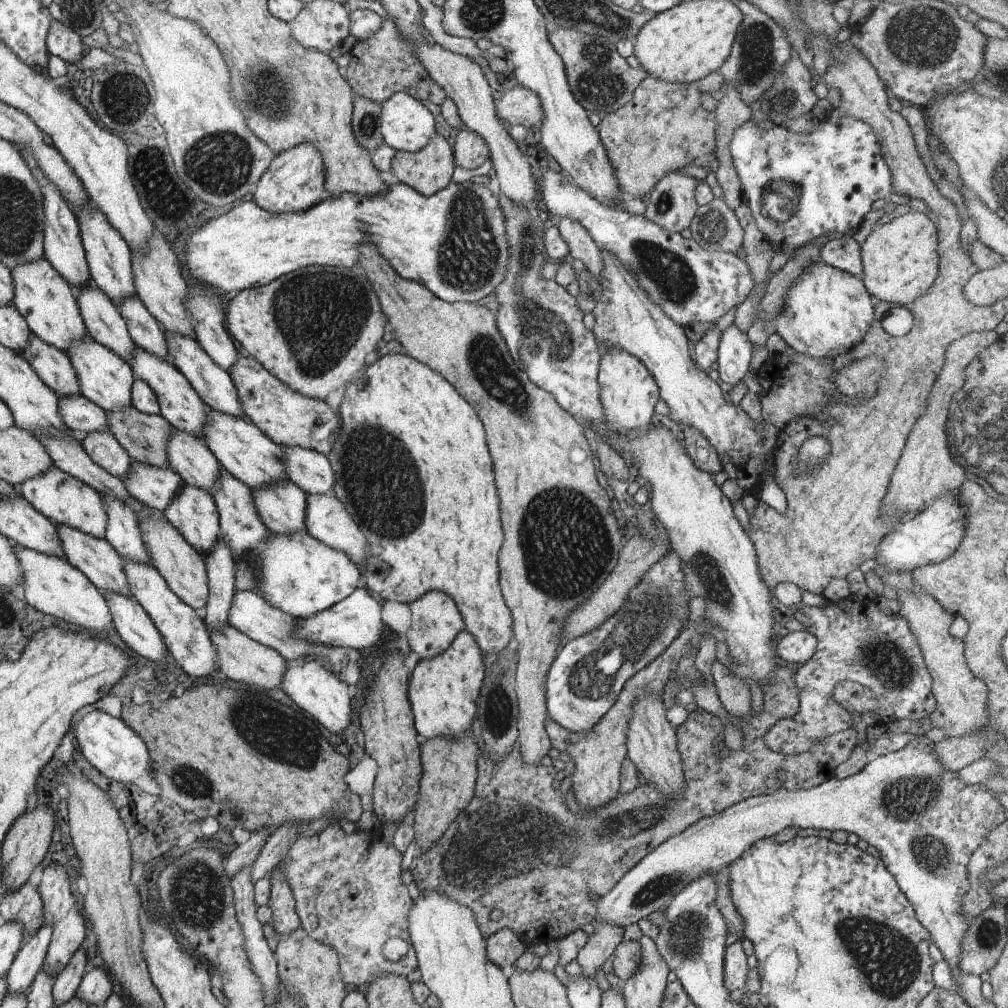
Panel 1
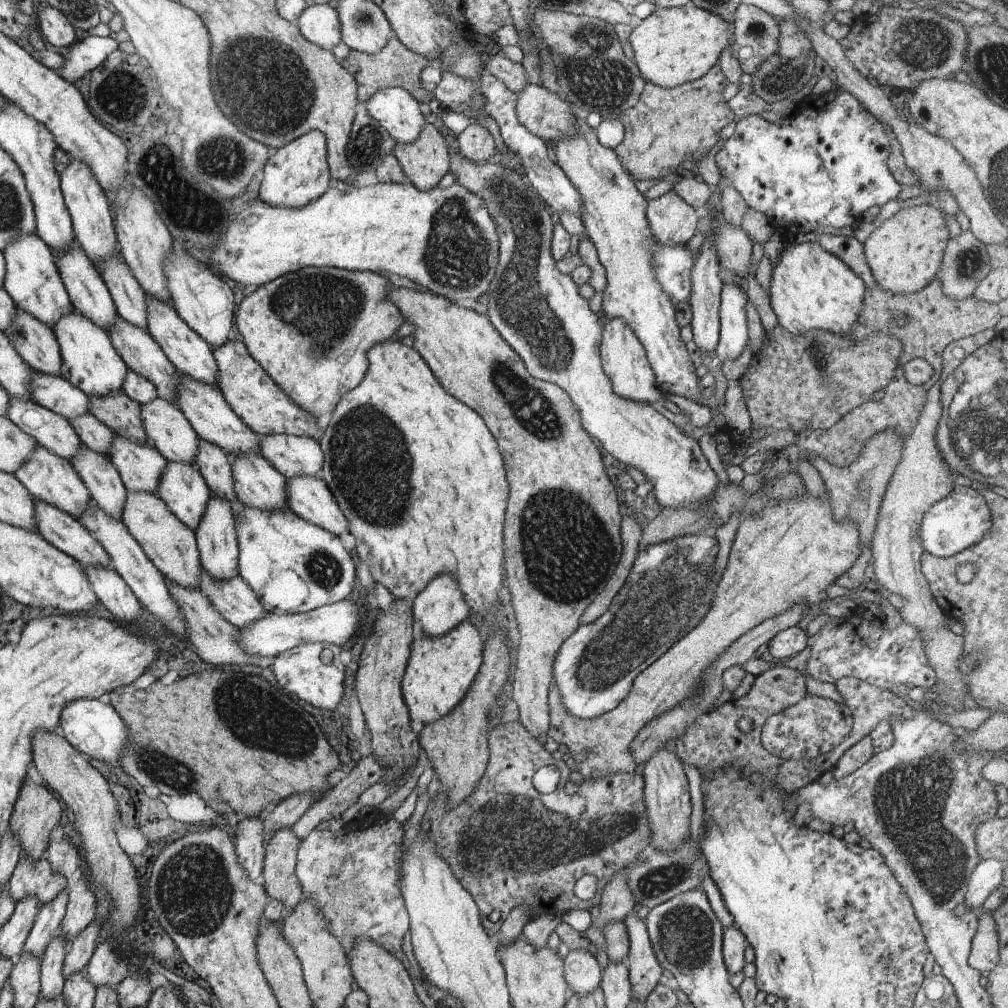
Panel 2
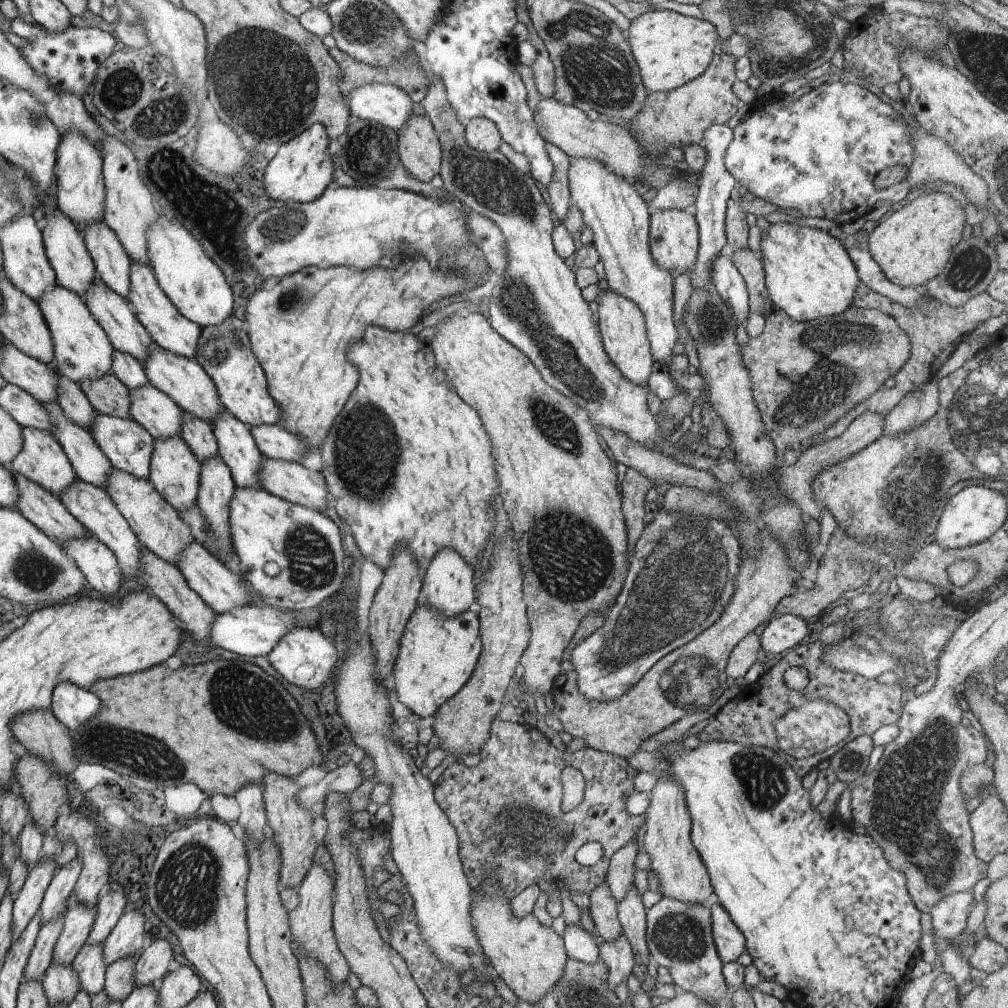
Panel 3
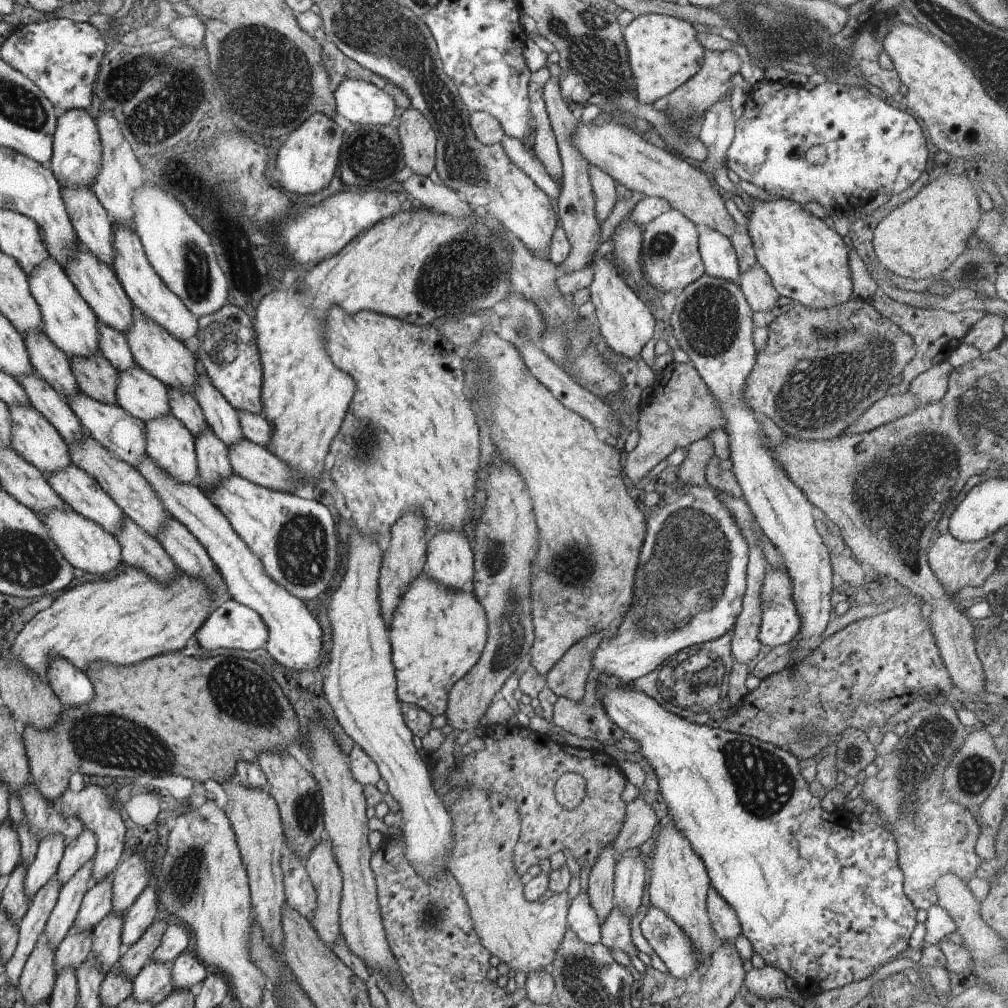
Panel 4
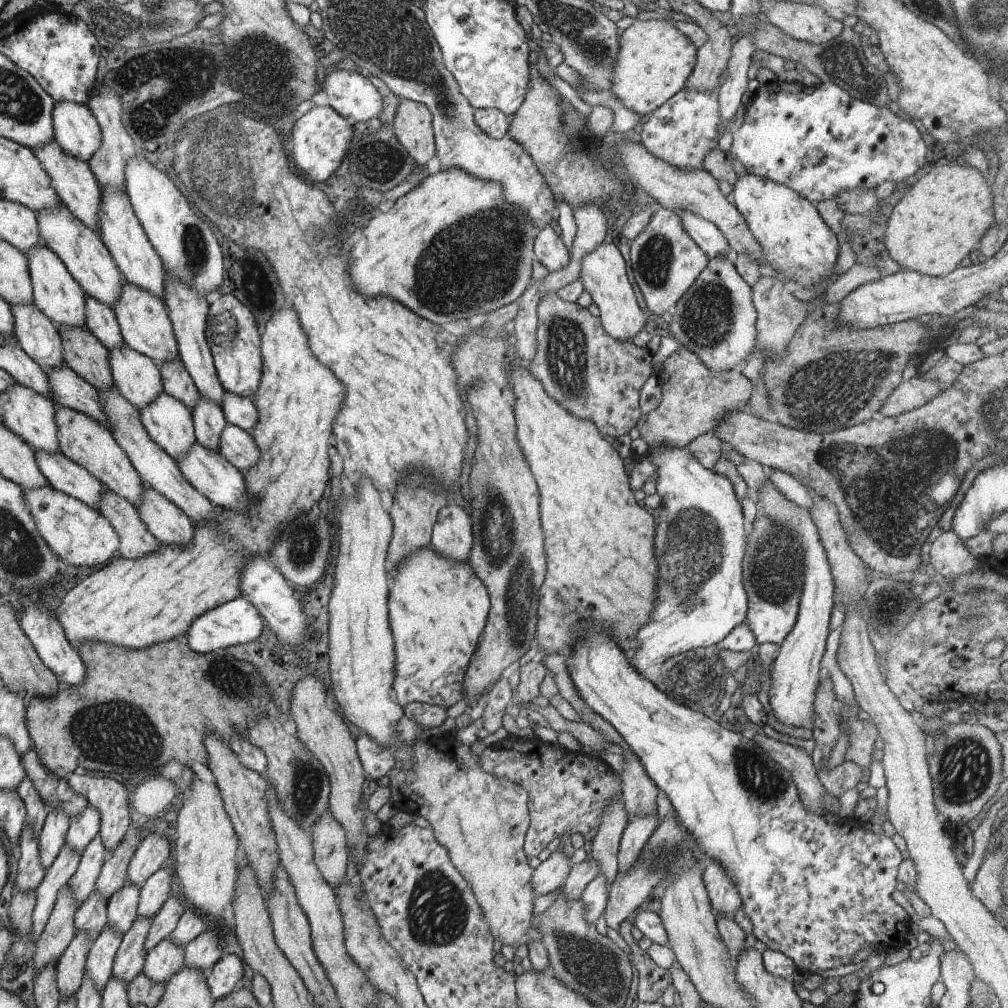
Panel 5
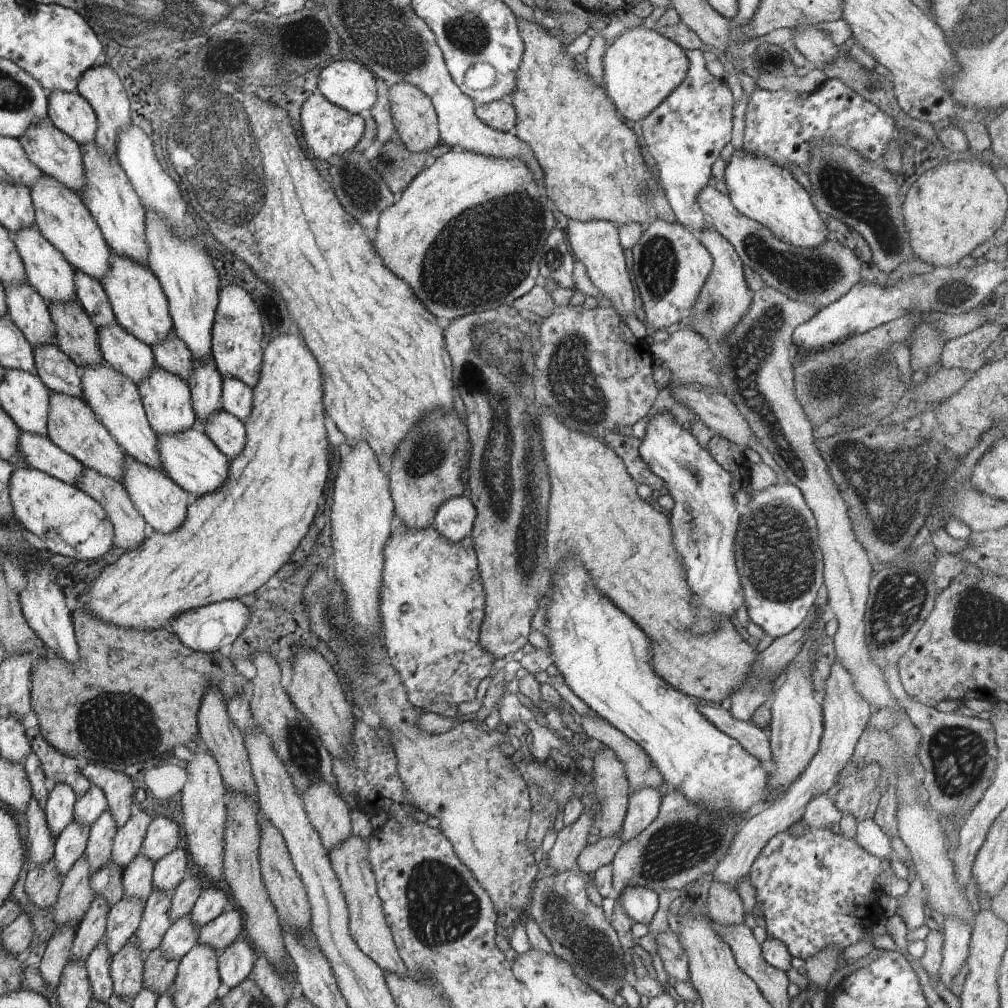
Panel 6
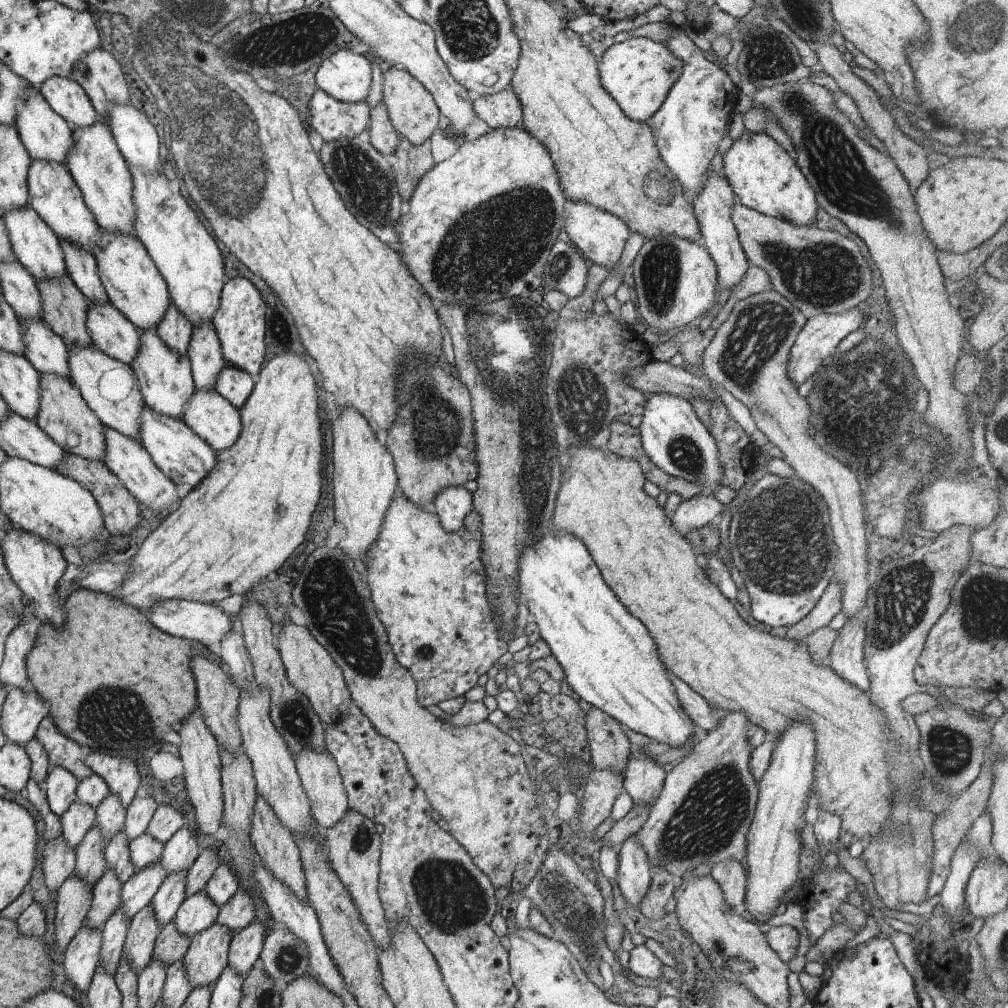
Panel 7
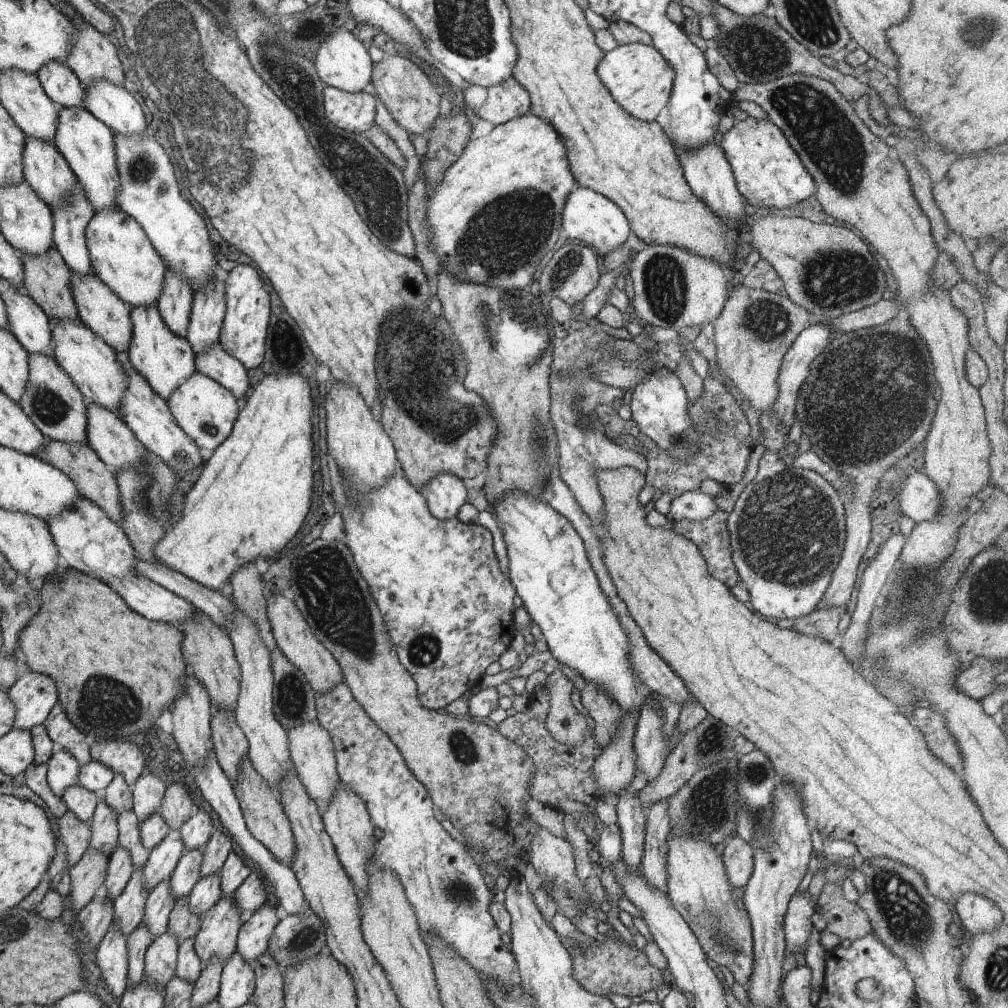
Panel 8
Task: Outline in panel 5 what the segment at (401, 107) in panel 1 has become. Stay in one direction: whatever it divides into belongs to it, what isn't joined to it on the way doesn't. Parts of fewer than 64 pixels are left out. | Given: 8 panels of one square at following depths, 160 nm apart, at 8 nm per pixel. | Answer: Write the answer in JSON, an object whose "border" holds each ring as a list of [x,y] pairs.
{"border":[[[352,69],[327,73],[324,92],[329,105],[352,123],[379,118],[383,111],[382,95],[373,81]]]}

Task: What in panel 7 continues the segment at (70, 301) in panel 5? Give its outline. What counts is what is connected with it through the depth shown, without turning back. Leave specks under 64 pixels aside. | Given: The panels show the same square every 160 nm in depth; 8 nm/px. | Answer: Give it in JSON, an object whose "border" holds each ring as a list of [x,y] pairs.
{"border":[[[31,206],[2,213],[6,219],[15,256],[33,274],[34,278],[42,281],[67,276],[67,266],[60,238]]]}

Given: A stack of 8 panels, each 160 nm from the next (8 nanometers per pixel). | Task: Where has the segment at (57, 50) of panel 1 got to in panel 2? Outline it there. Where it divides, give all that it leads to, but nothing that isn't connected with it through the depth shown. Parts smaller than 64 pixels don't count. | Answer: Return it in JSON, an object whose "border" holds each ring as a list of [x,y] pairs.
{"border":[[[47,5],[37,7],[36,14],[40,17],[38,30],[46,44],[52,48],[64,51],[78,40],[75,25],[63,11]]]}

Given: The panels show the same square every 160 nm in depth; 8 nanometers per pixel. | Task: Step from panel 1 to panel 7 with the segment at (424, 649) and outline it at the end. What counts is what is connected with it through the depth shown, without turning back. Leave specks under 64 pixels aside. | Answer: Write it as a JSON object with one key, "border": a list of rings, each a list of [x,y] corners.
{"border":[[[449,486],[435,496],[431,509],[448,532],[456,532],[464,527],[464,518],[472,510],[472,505],[473,494],[464,486]]]}

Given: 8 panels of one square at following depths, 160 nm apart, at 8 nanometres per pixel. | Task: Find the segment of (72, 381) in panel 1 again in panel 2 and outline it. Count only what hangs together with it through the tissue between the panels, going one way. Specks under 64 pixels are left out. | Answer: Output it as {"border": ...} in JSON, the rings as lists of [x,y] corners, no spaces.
{"border":[[[16,304],[14,324],[6,329],[4,334],[11,339],[15,349],[32,370],[39,373],[62,376],[63,357],[59,341],[55,331],[47,323],[43,323],[40,319],[33,317],[27,310],[19,308],[18,304]]]}

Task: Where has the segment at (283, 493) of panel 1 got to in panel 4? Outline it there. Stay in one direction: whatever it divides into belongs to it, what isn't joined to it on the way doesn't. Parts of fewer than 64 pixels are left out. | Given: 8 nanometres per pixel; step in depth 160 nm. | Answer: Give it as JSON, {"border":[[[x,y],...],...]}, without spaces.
{"border":[[[196,358],[198,385],[192,392],[203,407],[203,415],[208,426],[219,436],[229,448],[243,441],[243,430],[240,424],[238,410],[224,398],[224,395],[214,386],[207,372],[202,368],[199,358]]]}

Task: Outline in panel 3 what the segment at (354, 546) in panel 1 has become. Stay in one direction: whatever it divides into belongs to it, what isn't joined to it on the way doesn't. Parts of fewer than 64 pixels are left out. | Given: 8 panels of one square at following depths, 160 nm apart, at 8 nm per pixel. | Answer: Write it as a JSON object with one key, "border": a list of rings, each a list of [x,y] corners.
{"border":[[[263,457],[262,464],[259,478],[264,490],[297,505],[326,509],[329,490],[321,472],[282,459]]]}

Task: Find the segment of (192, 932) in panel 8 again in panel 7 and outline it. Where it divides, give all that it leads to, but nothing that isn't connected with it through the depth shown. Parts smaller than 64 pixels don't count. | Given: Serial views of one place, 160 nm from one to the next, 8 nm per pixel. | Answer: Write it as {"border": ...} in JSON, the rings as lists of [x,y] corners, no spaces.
{"border":[[[173,919],[168,924],[161,926],[161,931],[155,940],[153,958],[169,966],[183,958],[190,943],[191,938],[177,929]]]}

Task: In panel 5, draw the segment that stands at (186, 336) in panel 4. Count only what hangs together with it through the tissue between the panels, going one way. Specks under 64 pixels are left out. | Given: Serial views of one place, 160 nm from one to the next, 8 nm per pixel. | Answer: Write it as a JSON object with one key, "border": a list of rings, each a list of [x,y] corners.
{"border":[[[122,189],[102,190],[98,219],[99,235],[111,251],[112,258],[122,271],[122,277],[128,284],[134,283],[144,290],[163,298],[165,289],[164,264],[158,251],[152,246],[143,223],[140,222],[131,199]]]}

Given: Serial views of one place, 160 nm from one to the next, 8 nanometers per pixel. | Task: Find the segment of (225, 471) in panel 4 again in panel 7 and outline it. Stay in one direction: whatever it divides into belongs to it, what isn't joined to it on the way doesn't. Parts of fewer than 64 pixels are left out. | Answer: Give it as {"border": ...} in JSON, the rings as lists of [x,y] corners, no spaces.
{"border":[[[213,322],[198,325],[195,328],[187,355],[191,359],[191,373],[194,375],[196,389],[214,389],[218,373],[226,364],[221,349],[221,342]]]}

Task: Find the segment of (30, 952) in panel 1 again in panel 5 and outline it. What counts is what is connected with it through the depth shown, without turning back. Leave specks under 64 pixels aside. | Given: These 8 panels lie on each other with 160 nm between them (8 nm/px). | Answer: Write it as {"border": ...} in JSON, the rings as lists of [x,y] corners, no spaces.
{"border":[[[89,804],[80,814],[71,818],[66,843],[82,854],[88,843],[99,832],[100,825],[100,811]]]}

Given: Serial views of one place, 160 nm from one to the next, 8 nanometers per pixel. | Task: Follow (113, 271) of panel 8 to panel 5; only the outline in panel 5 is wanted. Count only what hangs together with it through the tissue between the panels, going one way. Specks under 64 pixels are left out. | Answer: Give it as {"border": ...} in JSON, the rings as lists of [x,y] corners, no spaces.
{"border":[[[124,280],[122,294],[115,302],[113,311],[116,313],[121,328],[123,342],[128,344],[131,349],[149,356],[158,365],[174,361],[178,357],[172,323],[168,317],[168,311],[166,311],[166,302],[162,298],[134,283],[128,284],[127,280]]]}

